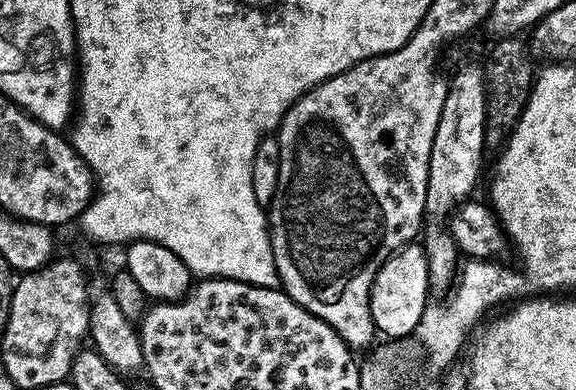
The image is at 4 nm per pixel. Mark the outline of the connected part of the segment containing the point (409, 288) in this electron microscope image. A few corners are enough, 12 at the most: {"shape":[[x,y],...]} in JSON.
{"shape":[[407,244],[373,279],[369,309],[385,338],[412,337],[430,303],[424,247]]}

